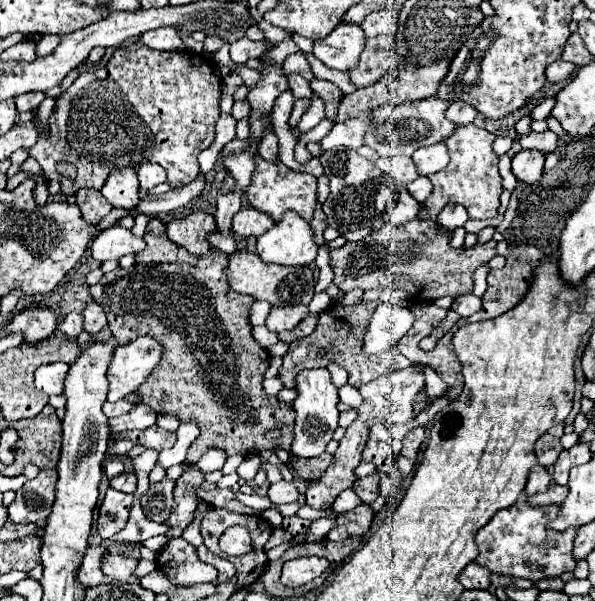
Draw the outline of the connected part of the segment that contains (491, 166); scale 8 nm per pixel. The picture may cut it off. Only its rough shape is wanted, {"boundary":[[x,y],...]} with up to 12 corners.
{"boundary":[[493,133],[447,137],[451,161],[427,177],[435,219],[461,203],[471,219],[497,215],[503,191]]}

